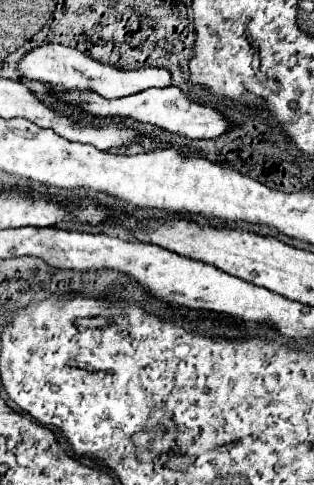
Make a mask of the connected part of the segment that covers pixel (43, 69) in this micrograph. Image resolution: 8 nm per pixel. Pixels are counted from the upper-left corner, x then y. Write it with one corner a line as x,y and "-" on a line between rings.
41,45
31,49
29,53
25,53
19,63
17,69
21,71
23,77
31,79
31,81
43,81
49,85
61,85
65,89
95,89
97,93
101,93
101,97
107,99
119,99
125,95
133,95
139,91
145,91
149,87
169,87
171,85
171,77
167,69
161,67
141,67
135,71
119,71
111,65
103,65
91,57
87,57
85,53
73,49
73,47
65,47
65,45

